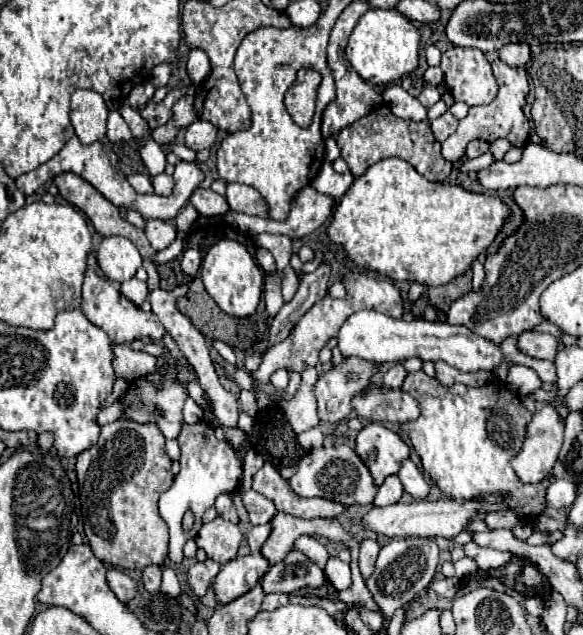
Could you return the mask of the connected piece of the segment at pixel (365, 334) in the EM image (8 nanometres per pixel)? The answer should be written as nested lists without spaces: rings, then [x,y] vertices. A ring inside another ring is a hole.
[[[361,310],[349,316],[341,326],[337,340],[343,358],[357,356],[373,364],[403,362],[411,356],[417,356],[421,360],[431,360],[431,362],[443,360],[463,372],[475,372],[475,370],[495,370],[503,358],[499,346],[473,334],[465,326],[453,326],[447,322],[429,322],[423,318],[415,322],[405,322],[375,310]]]

